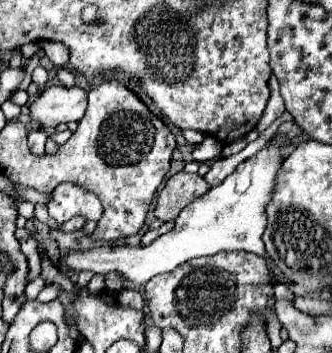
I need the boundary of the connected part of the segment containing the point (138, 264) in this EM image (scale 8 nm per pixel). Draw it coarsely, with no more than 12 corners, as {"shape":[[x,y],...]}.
{"shape":[[281,144],[193,200],[149,246],[67,252],[135,286],[217,252],[267,256]]}

